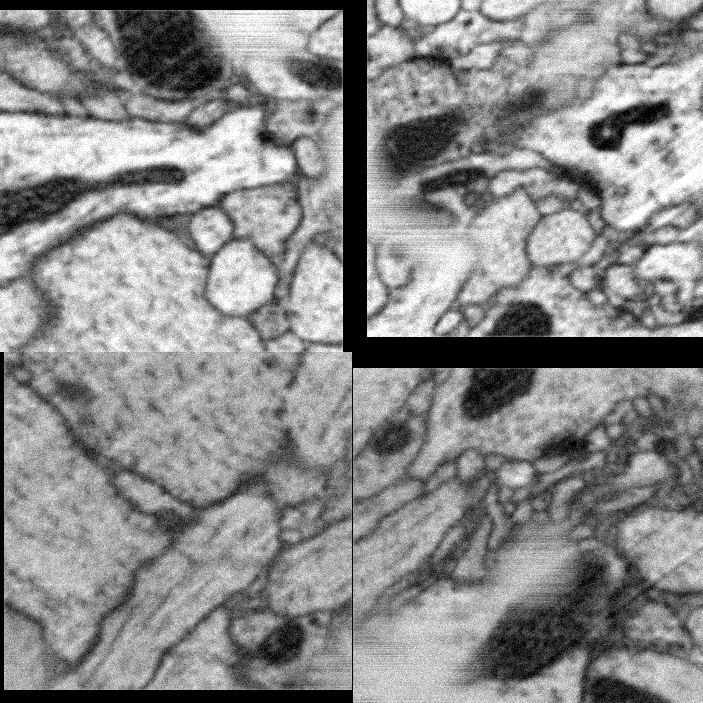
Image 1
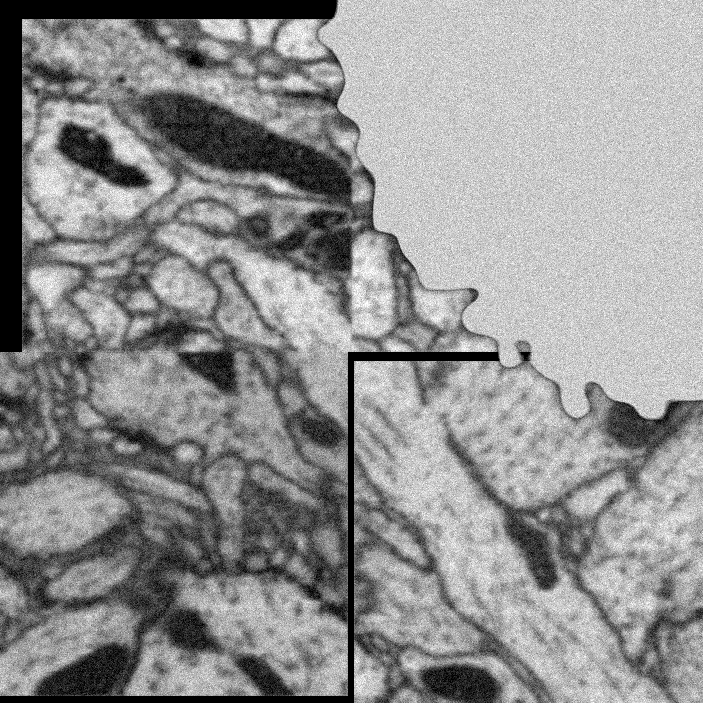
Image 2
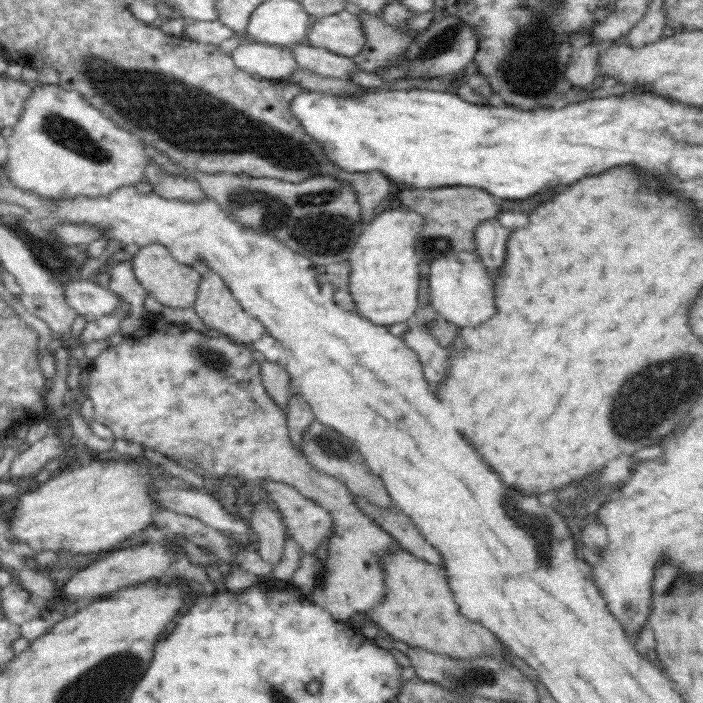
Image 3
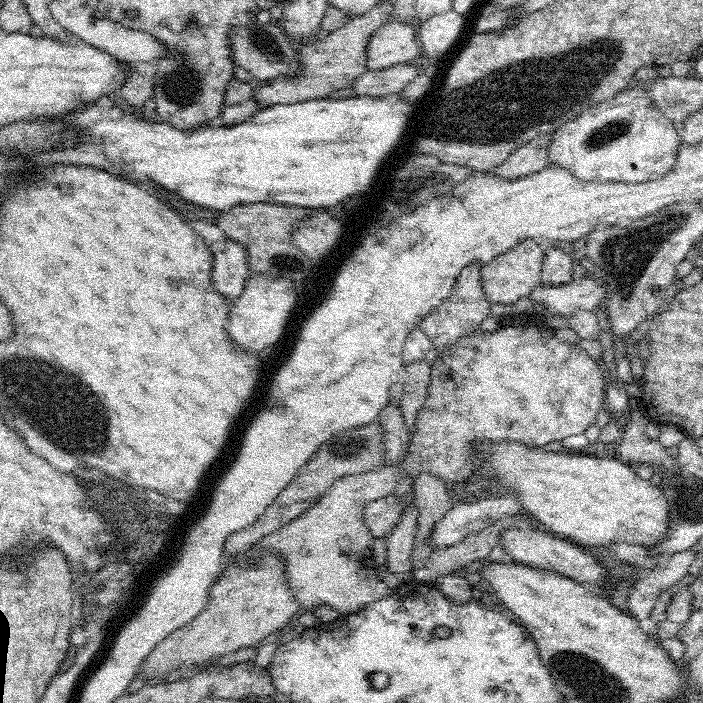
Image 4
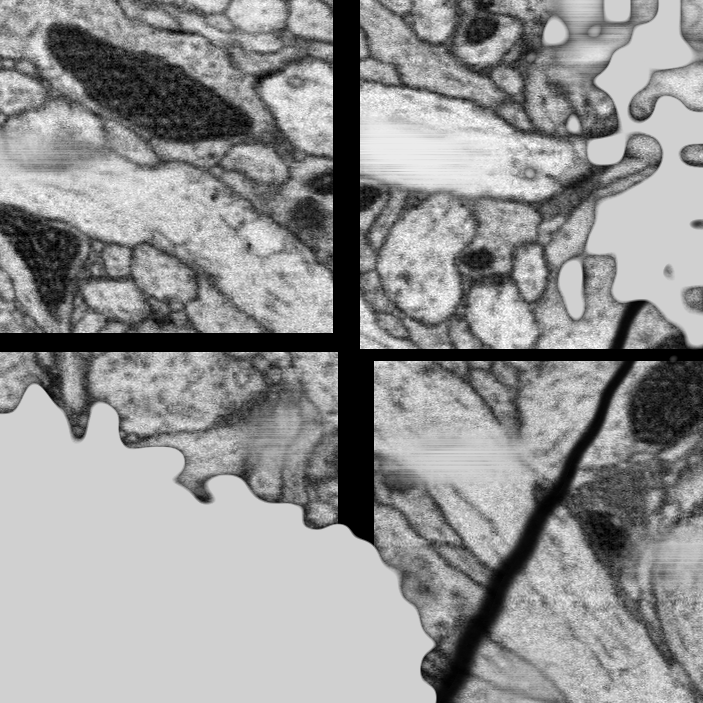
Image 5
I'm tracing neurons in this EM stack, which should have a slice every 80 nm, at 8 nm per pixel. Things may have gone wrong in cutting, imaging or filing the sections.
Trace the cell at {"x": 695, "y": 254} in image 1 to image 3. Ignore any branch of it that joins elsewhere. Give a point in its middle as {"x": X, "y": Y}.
{"x": 88, "y": 299}

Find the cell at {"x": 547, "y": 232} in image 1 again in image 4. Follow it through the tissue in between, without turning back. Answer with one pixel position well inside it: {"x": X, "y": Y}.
{"x": 513, "y": 274}

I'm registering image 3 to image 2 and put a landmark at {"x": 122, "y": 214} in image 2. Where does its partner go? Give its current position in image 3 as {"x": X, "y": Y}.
{"x": 101, "y": 196}

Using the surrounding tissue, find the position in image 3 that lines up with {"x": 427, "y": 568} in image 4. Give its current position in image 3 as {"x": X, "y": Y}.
{"x": 267, "y": 573}

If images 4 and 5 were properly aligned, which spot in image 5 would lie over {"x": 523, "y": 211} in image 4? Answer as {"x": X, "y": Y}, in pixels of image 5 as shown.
{"x": 145, "y": 207}

